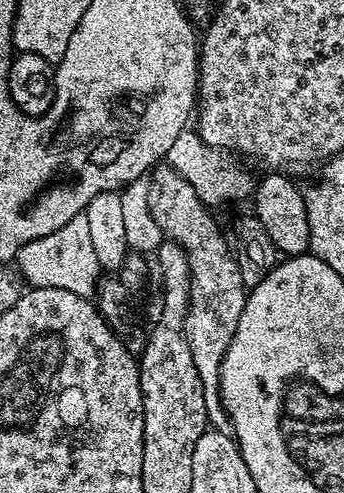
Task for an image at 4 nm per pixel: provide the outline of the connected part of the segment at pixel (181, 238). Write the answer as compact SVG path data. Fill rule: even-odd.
M159 166L154 169L153 175L150 177L149 180L149 191L147 193L147 207L150 208L151 210L151 216L155 220L155 227L158 229L160 233L164 232L166 239L170 241L172 244L179 244L181 247L183 247L183 252L187 256L187 261L189 262L189 274L191 275L191 289L189 290L189 306L187 307L187 317L185 318L185 334L187 335L187 341L189 342L189 354L193 354L193 366L197 366L197 378L201 378L201 386L203 387L203 394L205 396L205 410L207 411L207 422L208 425L214 431L216 432L225 432L225 433L230 433L231 432L231 419L229 418L229 414L225 410L225 406L223 405L223 396L219 393L219 383L221 382L221 362L225 358L225 354L229 350L229 342L233 342L233 334L237 334L237 322L241 322L241 314L245 310L245 302L247 301L247 294L248 294L248 289L243 287L243 279L241 278L241 270L239 269L239 261L236 259L236 257L233 255L233 248L232 245L229 243L227 245L227 240L225 237L223 237L223 232L221 229L219 229L219 224L217 221L214 220L213 217L211 217L211 212L212 209L208 207L208 205L204 204L203 199L200 198L200 196L197 194L197 190L193 190L193 186L189 183L188 180L185 178L181 178L181 174L177 174L174 170L174 168L170 166Z

